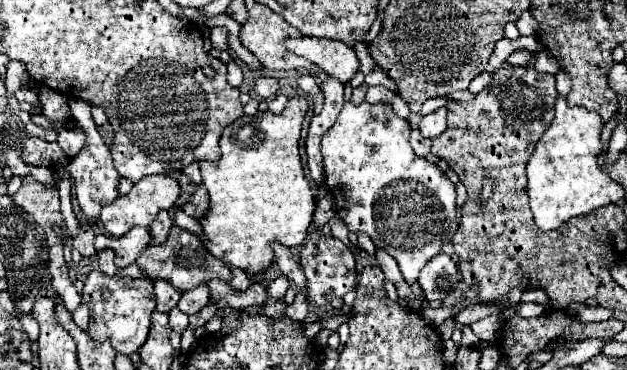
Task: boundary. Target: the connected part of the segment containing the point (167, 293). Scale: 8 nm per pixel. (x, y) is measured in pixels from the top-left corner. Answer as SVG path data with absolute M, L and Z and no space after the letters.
M154 280L154 296L156 296L156 310L170 312L178 304L182 292L164 280Z

